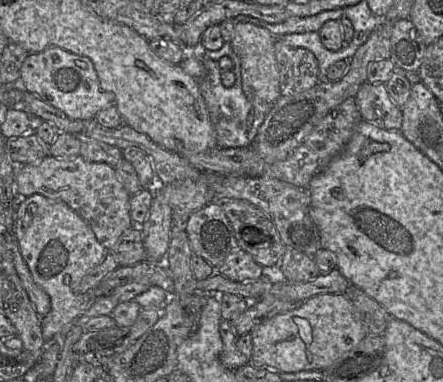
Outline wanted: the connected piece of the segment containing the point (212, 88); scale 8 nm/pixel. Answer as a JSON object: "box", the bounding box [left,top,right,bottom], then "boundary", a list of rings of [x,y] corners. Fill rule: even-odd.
{"box":[195,42,273,147],"boundary":[[[225,42],[219,50],[208,50],[198,45],[195,47],[195,54],[200,54],[200,59],[206,69],[206,76],[199,83],[215,131],[217,147],[250,146],[273,105],[253,105],[248,100],[242,88],[241,62],[230,42]],[[222,56],[228,56],[234,61],[232,70],[236,75],[236,81],[231,87],[225,87],[222,83],[221,73],[223,70],[219,66],[219,60]]]}

